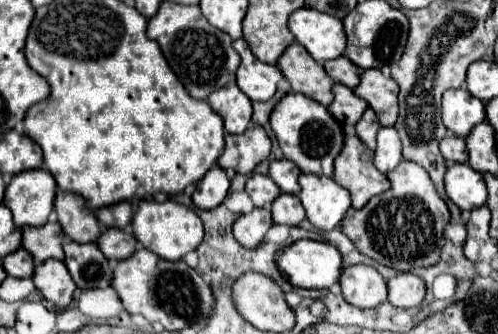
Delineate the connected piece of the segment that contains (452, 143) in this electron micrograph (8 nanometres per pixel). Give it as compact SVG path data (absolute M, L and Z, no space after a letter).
M448 133L442 141L440 141L440 153L444 155L446 161L454 161L454 163L466 163L468 159L468 151L466 151L466 139Z

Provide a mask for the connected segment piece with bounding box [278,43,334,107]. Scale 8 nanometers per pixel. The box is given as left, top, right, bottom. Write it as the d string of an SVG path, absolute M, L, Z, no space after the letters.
M292 43L282 53L282 57L278 59L278 67L284 73L284 77L290 81L292 91L302 93L326 107L332 103L334 81L326 75L324 67L316 63L300 43Z

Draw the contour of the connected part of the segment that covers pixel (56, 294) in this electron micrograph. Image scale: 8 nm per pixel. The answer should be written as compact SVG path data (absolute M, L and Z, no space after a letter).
M50 259L40 263L32 279L36 283L36 289L42 293L42 297L50 301L54 307L64 309L72 303L76 283L70 279L70 273L66 271L64 261Z

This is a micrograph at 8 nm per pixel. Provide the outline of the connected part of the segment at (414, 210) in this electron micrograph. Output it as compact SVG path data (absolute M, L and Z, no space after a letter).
M402 161L394 171L388 173L388 179L392 181L392 187L386 193L372 197L362 209L350 207L342 219L342 231L350 237L360 253L398 271L438 263L442 233L450 221L446 201L442 209L442 197L436 193L426 169L418 167L418 163Z

